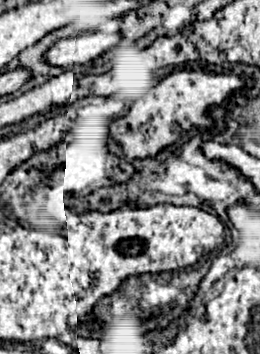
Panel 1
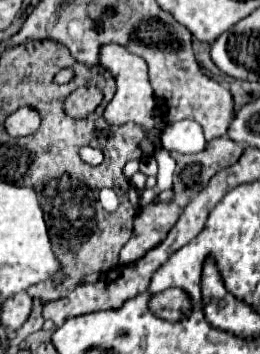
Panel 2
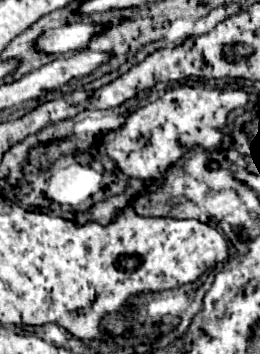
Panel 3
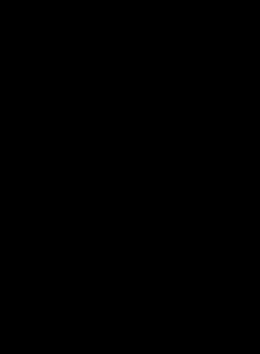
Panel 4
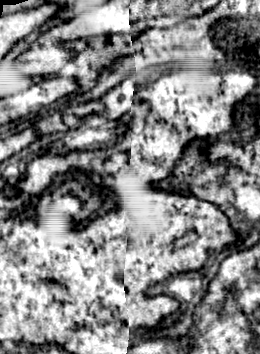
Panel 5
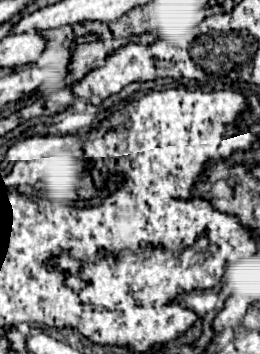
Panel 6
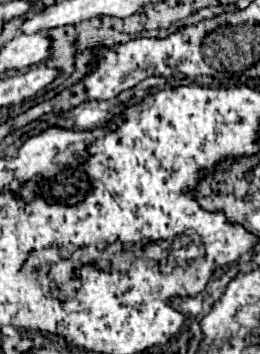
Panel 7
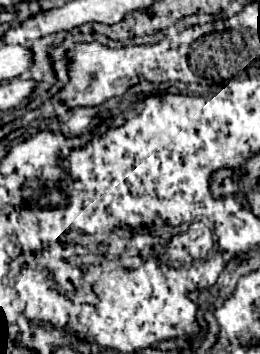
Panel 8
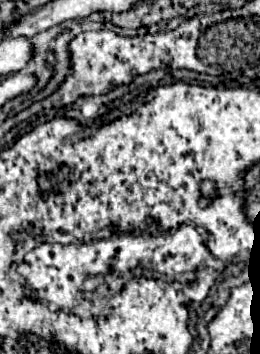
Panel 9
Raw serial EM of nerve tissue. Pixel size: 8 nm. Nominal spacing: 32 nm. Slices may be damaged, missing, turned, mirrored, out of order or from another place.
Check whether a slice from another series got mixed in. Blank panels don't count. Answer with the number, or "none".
2

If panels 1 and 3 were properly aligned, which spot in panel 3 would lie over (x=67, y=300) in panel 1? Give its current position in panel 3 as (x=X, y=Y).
(x=67, y=284)

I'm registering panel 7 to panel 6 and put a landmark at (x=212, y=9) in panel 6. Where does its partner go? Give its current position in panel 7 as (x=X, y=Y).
(x=227, y=7)

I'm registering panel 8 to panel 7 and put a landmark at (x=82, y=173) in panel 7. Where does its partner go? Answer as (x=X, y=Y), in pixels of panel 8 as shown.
(x=71, y=182)

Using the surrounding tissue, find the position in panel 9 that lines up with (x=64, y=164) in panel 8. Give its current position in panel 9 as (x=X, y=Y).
(x=75, y=155)

